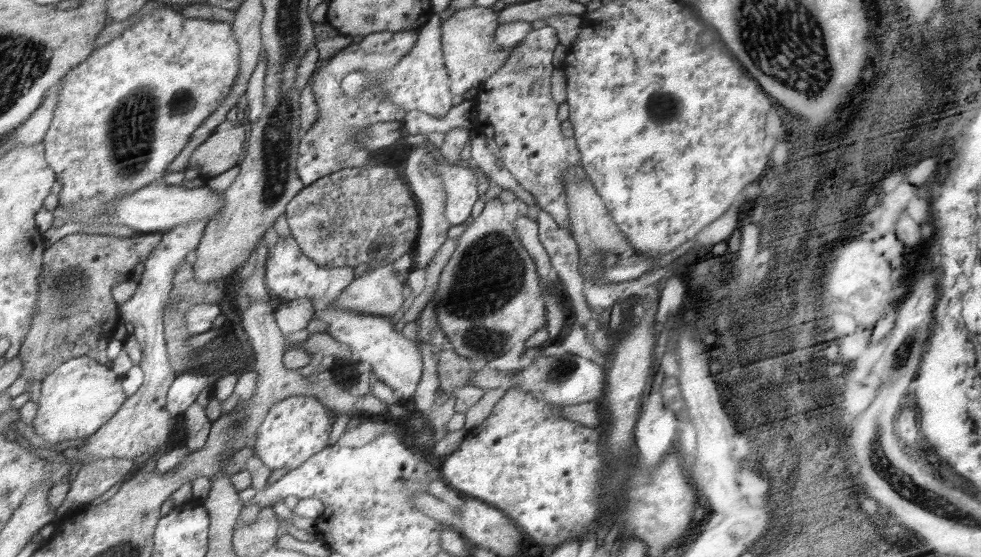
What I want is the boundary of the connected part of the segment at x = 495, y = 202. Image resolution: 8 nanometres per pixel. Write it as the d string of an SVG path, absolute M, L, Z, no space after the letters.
M493 194L487 196L483 212L469 224L463 236L459 236L457 248L439 276L437 290L431 296L431 304L435 304L437 324L455 346L453 350L457 350L457 354L477 364L501 358L519 342L525 342L539 328L549 324L543 282L537 274L533 254L525 248L521 234L515 228L515 222L511 224L505 218L505 202L501 202L497 196Z

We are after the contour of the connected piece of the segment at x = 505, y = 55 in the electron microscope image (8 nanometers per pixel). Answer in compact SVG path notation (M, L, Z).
M469 6L451 14L443 24L443 42L445 42L445 62L453 82L453 94L463 96L467 90L481 90L489 78L501 70L511 58L511 52L505 52L497 46L497 30L501 26L501 14L491 8Z

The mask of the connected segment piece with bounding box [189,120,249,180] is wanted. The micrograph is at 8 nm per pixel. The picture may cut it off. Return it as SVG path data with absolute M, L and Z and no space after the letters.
M237 120L223 122L223 126L217 128L217 134L213 134L213 138L195 150L189 168L197 170L199 176L207 180L235 168L241 158L247 134L249 128L241 126Z

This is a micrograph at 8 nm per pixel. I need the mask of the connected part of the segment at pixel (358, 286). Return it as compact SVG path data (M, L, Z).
M395 262L373 266L369 272L353 282L337 300L337 308L347 308L357 314L375 314L395 318L403 308L405 274L395 270Z

